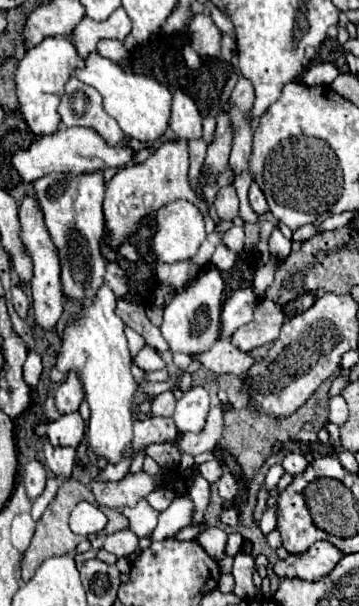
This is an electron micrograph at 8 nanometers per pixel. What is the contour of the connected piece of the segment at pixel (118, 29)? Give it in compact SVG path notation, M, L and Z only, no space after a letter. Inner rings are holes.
M81 22L71 30L67 36L73 46L77 46L77 54L85 60L91 52L95 52L95 46L103 38L115 38L125 40L125 36L131 32L131 26L81 26Z

